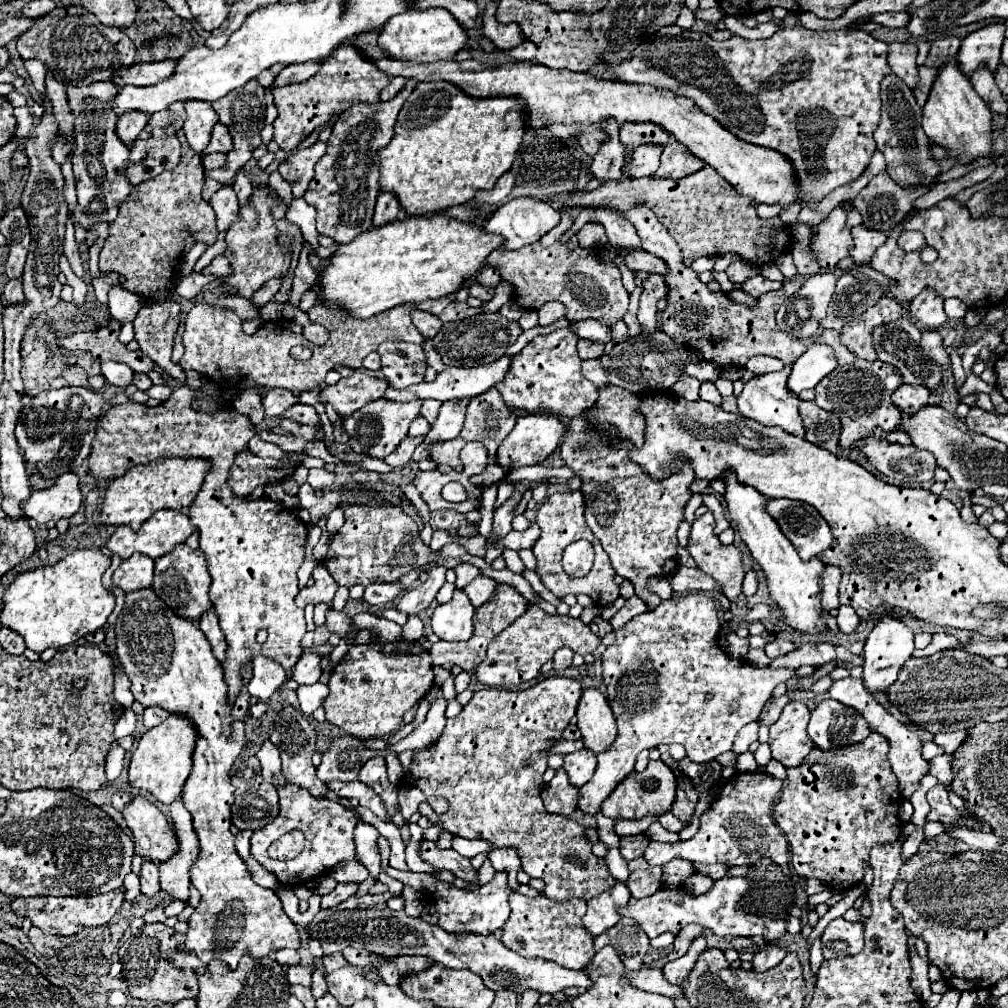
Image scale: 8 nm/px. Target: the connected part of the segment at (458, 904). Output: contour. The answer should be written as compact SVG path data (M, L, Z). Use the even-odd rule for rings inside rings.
M496 872L494 878L480 886L478 890L462 890L448 882L436 882L434 892L426 896L428 904L434 904L438 912L438 926L448 932L474 932L474 934L490 934L496 928L502 928L510 916L508 896L512 894L508 886L508 872Z

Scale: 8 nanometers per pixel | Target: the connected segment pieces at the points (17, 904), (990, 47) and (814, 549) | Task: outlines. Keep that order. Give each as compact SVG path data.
M124 890L116 892L106 892L94 898L76 898L76 896L62 896L62 898L48 898L48 896L34 896L34 898L14 898L12 900L12 910L20 916L28 916L34 926L48 934L56 936L72 936L84 926L102 926L112 920L116 910L120 908L124 900Z
M1002 22L984 26L974 30L962 40L958 52L958 64L966 74L972 74L976 68L986 66L992 72L1000 62L1000 48L1004 42L1004 26Z
M782 498L768 500L766 510L780 524L784 536L794 544L802 560L810 560L830 546L830 526L812 506L798 500Z

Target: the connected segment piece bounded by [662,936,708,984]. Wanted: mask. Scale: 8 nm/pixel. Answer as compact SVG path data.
M698 936L698 938L692 942L690 950L688 950L682 958L676 958L676 960L668 962L668 964L662 968L666 980L668 980L670 984L682 984L682 980L684 980L684 978L690 974L690 970L694 968L700 952L704 952L706 948L708 948L706 938L704 938L704 936Z

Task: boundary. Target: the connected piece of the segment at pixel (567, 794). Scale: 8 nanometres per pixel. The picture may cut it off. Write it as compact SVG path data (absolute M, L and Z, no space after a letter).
M558 768L556 776L542 790L542 800L546 810L562 816L568 816L578 806L578 796L580 796L580 788L572 788L564 768Z

